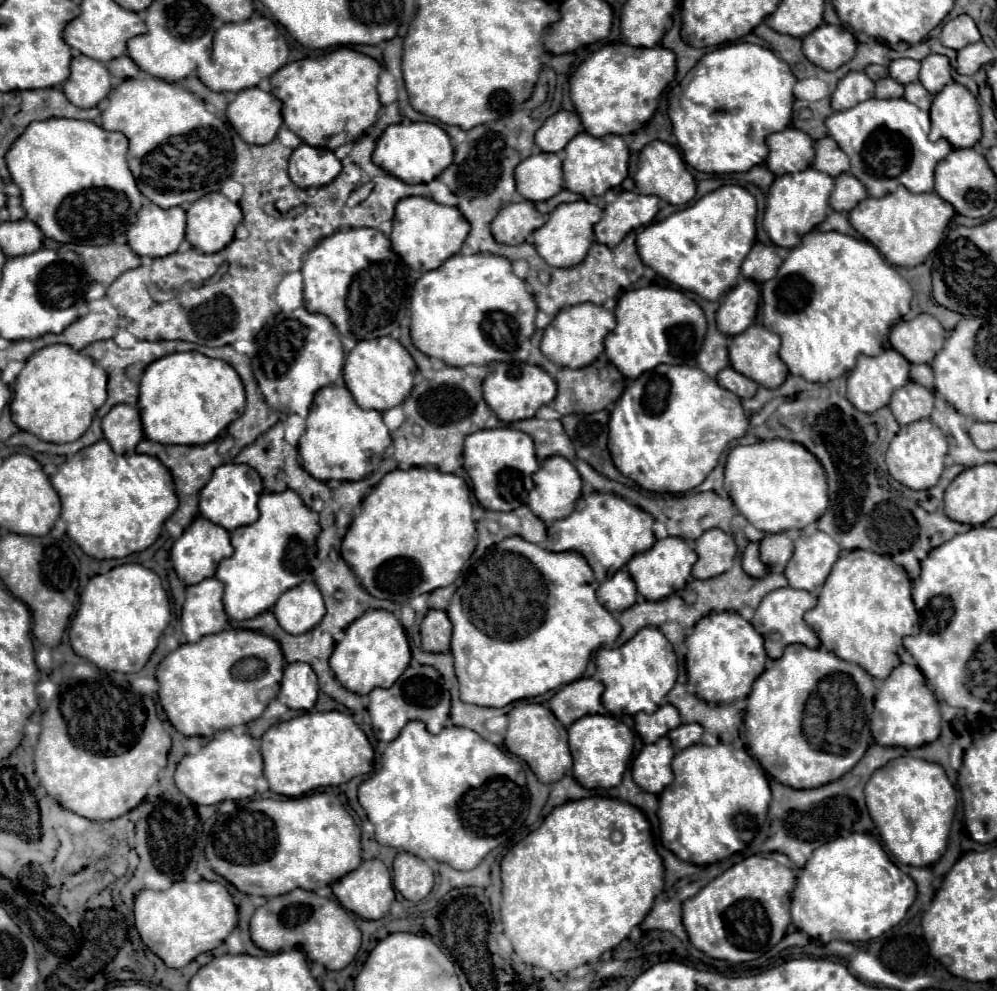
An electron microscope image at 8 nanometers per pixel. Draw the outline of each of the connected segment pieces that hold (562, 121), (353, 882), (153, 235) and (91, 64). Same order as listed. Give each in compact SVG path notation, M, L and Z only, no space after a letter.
M561 109L555 115L551 115L543 123L543 127L535 133L535 143L539 145L541 151L557 153L565 149L565 145L581 131L583 131L583 125L579 115Z
M371 859L371 861L363 861L359 865L359 869L351 871L347 877L339 879L337 883L331 885L335 897L339 899L339 903L353 911L355 915L363 917L363 919L371 919L371 921L377 921L377 919L383 919L389 909L391 909L391 903L395 901L395 891L393 891L393 883L391 883L391 873L389 869L383 865L383 861L379 859Z
M145 205L135 225L127 231L127 243L141 257L165 257L179 249L185 239L185 209L159 209Z
M75 55L71 61L71 75L63 85L63 93L81 109L97 107L97 103L111 93L111 75L103 63L91 57Z

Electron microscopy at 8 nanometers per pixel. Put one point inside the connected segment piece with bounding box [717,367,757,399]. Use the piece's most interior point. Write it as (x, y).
(742, 387)

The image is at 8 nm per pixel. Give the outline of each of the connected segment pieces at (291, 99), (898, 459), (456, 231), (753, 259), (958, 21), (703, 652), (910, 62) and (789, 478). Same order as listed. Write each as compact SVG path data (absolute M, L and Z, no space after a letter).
M341 47L317 59L307 57L285 65L283 69L279 69L279 73L271 75L271 93L279 97L279 101L283 101L283 123L297 137L301 137L301 141L305 141L311 147L323 147L335 151L345 143L357 141L377 121L377 113L381 109L381 101L377 93L379 73L381 73L381 65L375 59L359 51Z
M929 419L915 421L911 425L901 427L901 431L891 439L887 449L887 469L889 475L899 481L901 485L913 489L913 491L927 491L933 489L945 469L945 457L947 457L947 437L945 433L931 423Z
M407 197L395 207L391 243L395 253L399 253L411 269L425 273L441 267L449 257L457 255L469 235L469 229L469 223L455 207L439 205L427 197Z
M755 243L751 253L745 257L745 261L741 265L741 273L747 279L753 279L755 283L763 283L763 281L769 281L771 277L775 277L781 263L783 263L783 259L777 255L775 245Z
M959 15L959 17L955 17L955 19L951 19L943 25L941 43L945 47L951 47L951 49L959 51L965 45L977 43L977 41L981 41L981 35L977 31L975 21L969 15Z
M709 613L705 615L685 639L687 645L687 679L695 693L707 703L733 703L735 699L745 699L751 693L755 679L765 671L767 653L763 649L763 637L745 621L739 613Z
M895 59L889 65L891 77L901 85L915 83L919 79L919 69L921 69L921 63L915 59Z
M773 439L731 449L725 465L725 489L749 523L765 533L803 529L827 509L827 479L819 459L801 443Z

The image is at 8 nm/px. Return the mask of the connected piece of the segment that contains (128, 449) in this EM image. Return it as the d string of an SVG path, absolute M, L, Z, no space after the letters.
M115 405L103 419L103 433L115 453L133 453L143 439L143 425L135 405Z

